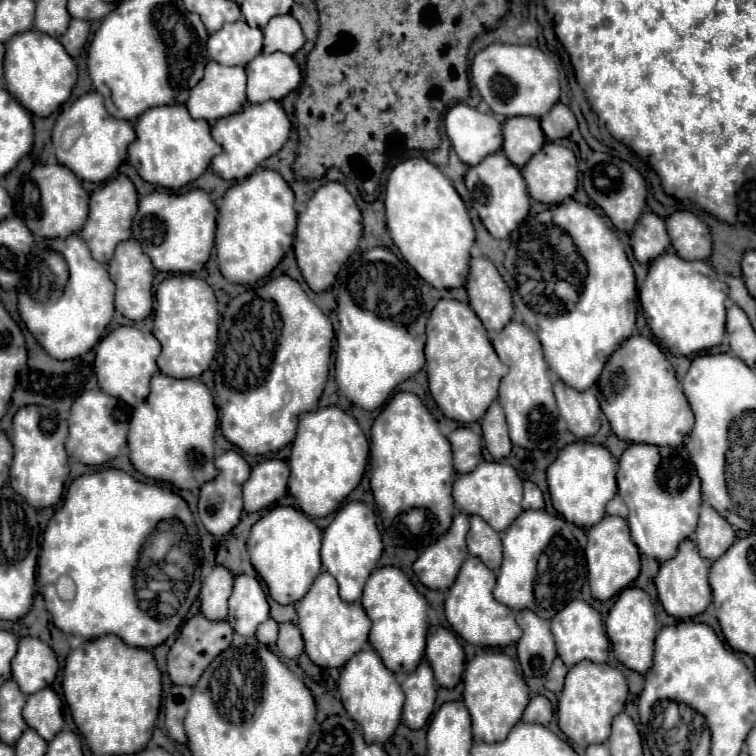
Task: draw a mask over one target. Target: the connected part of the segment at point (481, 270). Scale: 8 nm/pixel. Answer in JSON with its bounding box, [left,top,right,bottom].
[467,258,513,332]

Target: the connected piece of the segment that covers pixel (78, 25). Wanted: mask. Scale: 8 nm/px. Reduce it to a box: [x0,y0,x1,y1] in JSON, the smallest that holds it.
[59,20,89,58]

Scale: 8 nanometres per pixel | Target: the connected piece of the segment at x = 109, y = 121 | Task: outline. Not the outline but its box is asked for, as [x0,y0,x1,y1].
[53,92,135,182]

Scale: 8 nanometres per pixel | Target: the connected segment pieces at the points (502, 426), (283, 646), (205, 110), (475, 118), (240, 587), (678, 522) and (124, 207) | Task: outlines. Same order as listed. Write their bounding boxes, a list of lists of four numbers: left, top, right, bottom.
[[481,402,511,460],[277,622,303,658],[187,60,247,124],[445,104,503,166],[227,574,269,636],[617,444,701,562],[81,174,137,264]]

